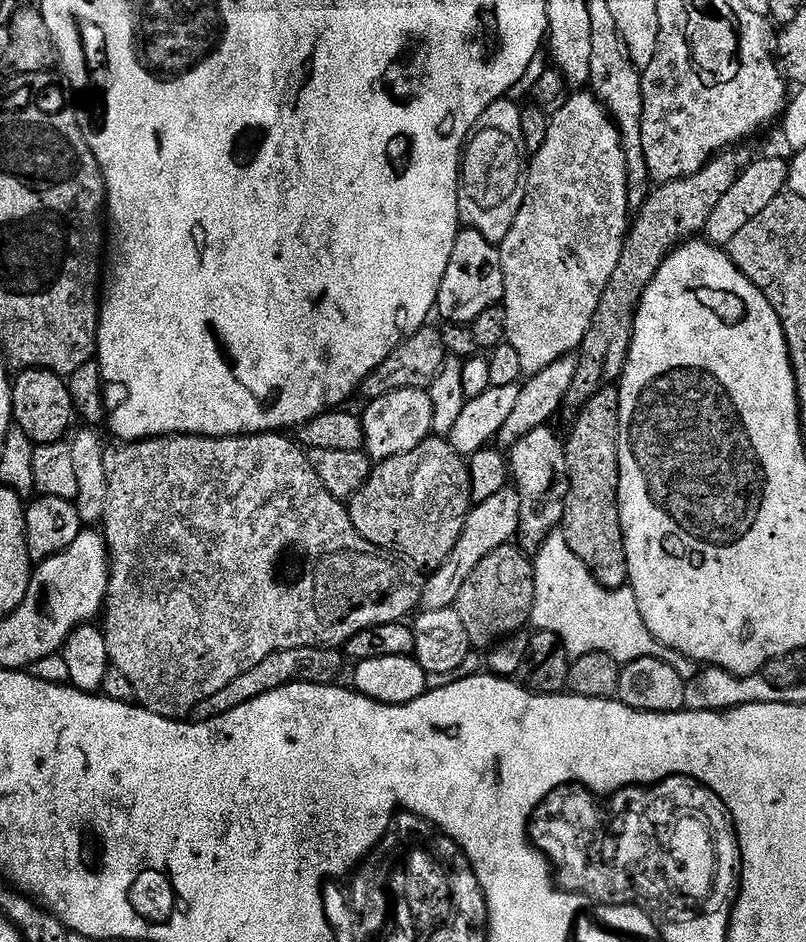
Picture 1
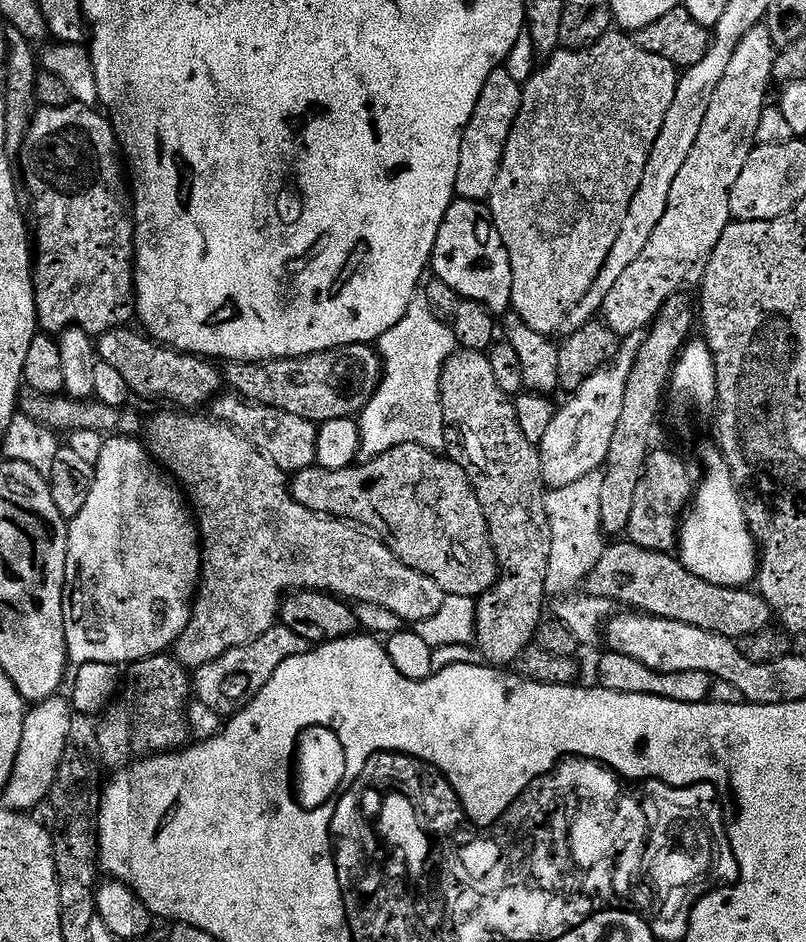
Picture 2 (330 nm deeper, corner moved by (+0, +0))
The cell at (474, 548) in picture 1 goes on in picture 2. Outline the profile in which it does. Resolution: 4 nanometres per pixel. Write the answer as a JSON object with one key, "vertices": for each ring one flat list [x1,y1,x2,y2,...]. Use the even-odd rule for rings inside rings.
{"vertices":[[635,332,623,337,620,352,616,359,608,367,600,368,593,376,586,378,586,382,582,382,579,390,571,393,567,397,568,401,557,407,554,422,550,422,546,438,542,438,542,442,538,446,544,483,549,489,571,486,573,482,578,482,578,478,586,478,586,474,594,474,603,469,606,458,610,454,610,442,614,439,614,430,618,427,618,418,622,415,622,404,626,398,626,386,632,377,640,347,644,344,644,337,644,332]]}

